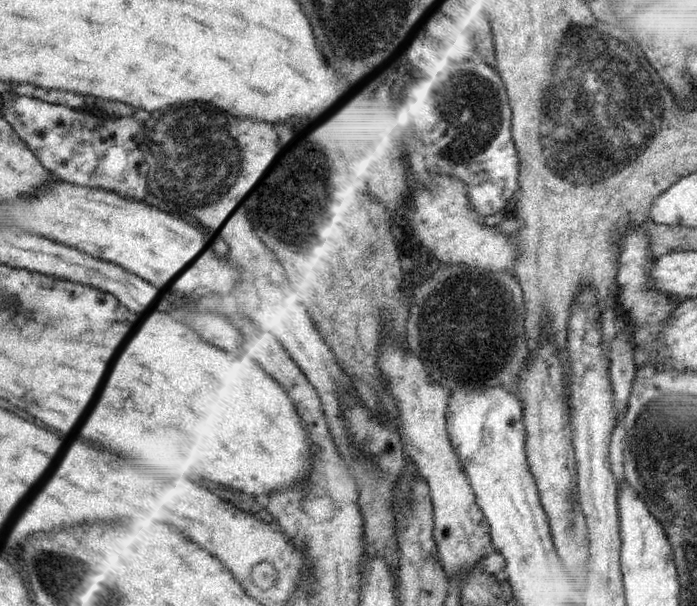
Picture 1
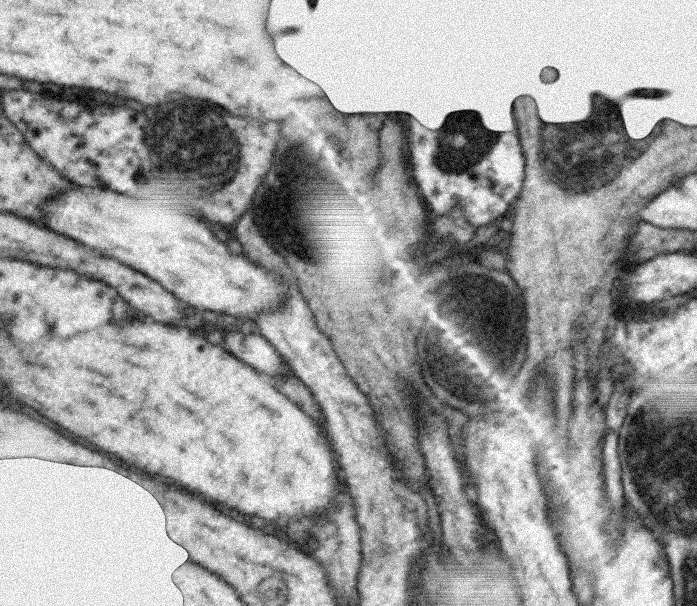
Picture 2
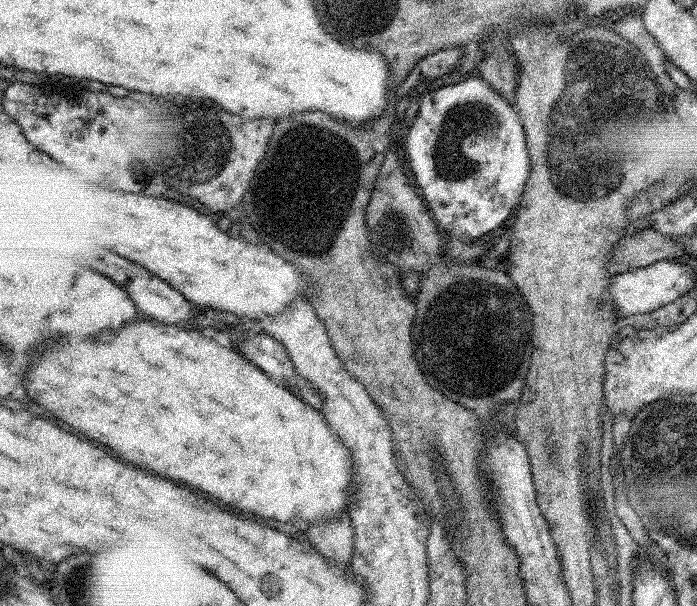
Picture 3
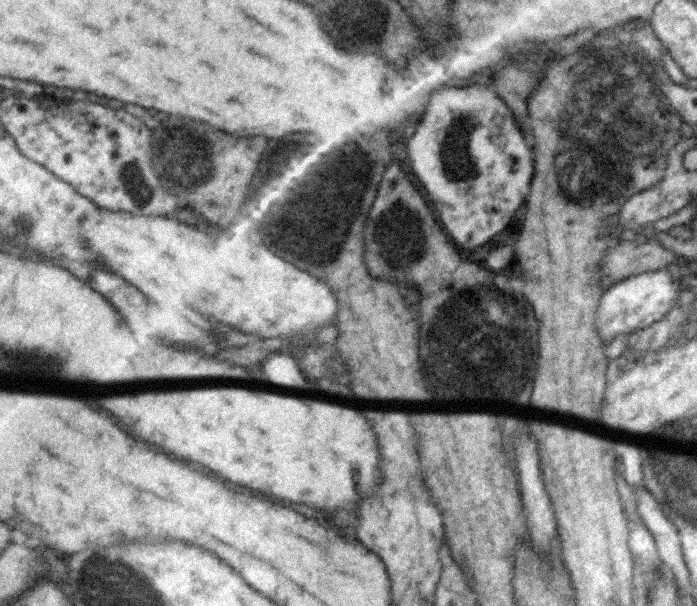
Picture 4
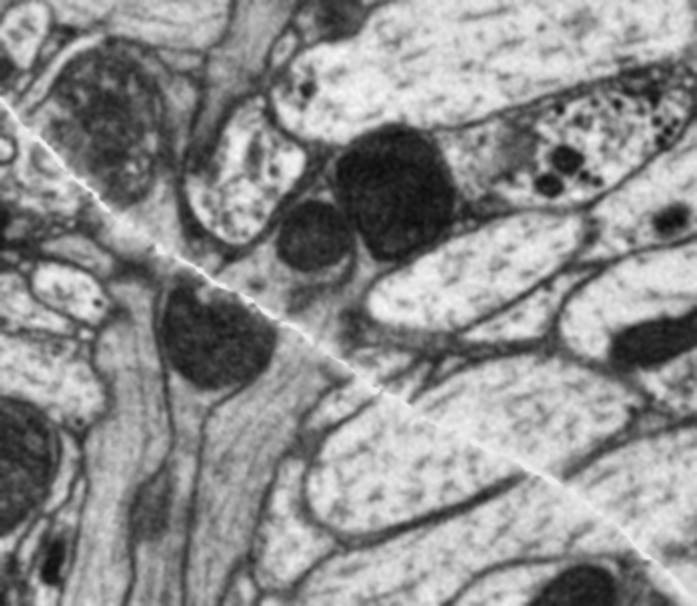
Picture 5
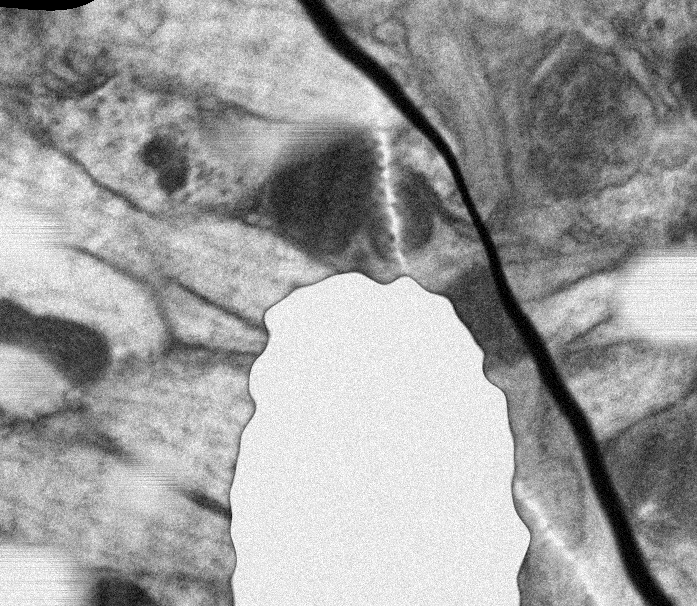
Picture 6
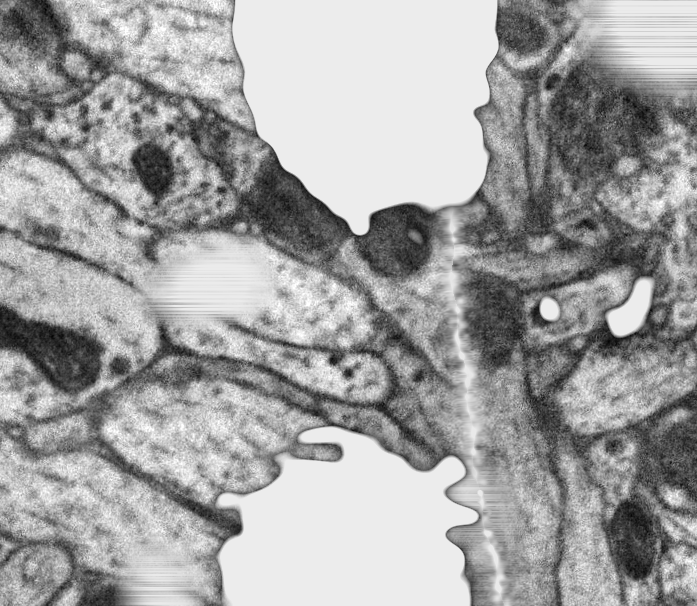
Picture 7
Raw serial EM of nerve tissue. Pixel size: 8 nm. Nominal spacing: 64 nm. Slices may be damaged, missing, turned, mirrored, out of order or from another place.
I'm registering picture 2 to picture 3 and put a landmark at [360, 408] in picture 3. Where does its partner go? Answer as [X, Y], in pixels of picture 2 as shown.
[364, 415]

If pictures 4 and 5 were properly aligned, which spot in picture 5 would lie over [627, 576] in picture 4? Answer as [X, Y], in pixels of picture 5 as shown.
[70, 588]

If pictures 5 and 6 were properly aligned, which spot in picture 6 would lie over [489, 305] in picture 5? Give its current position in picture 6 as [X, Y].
[227, 302]

